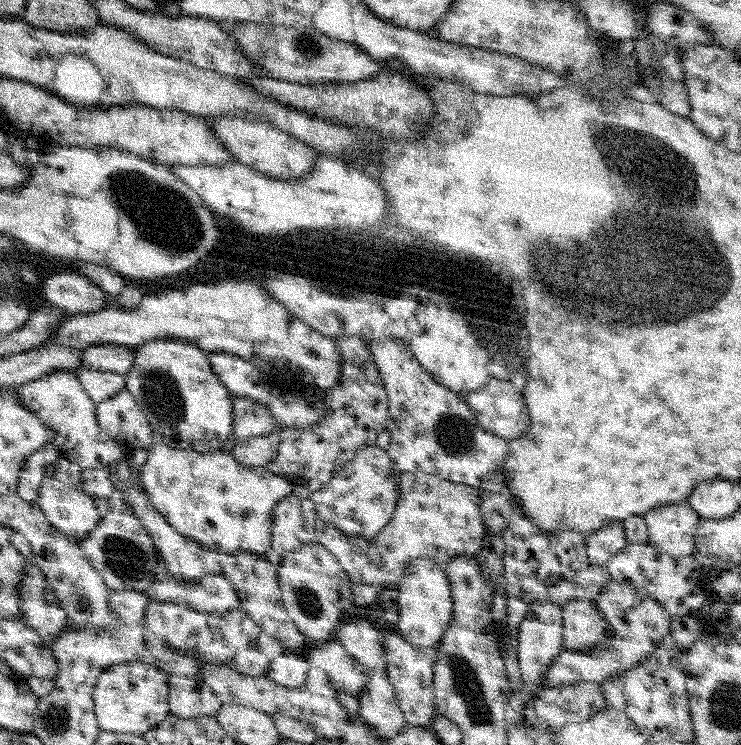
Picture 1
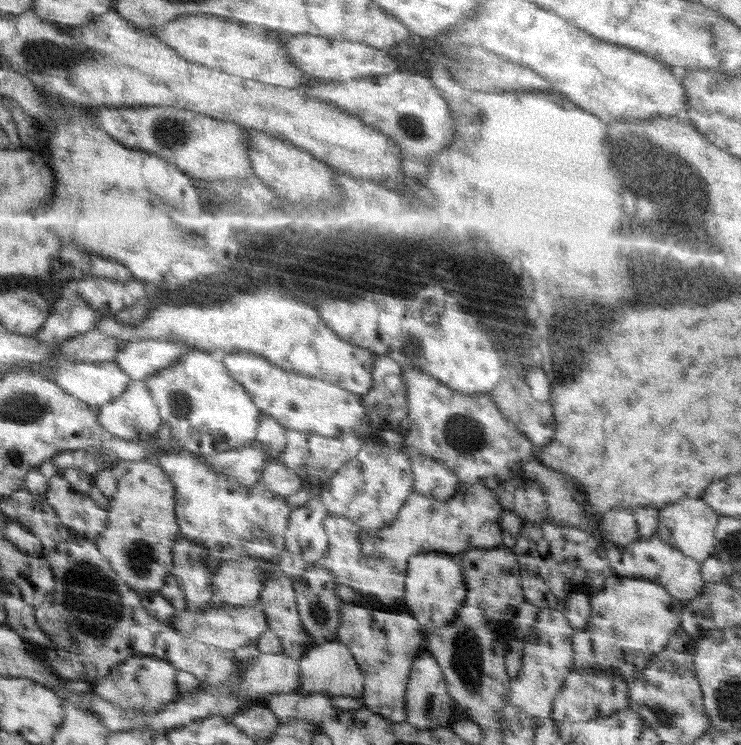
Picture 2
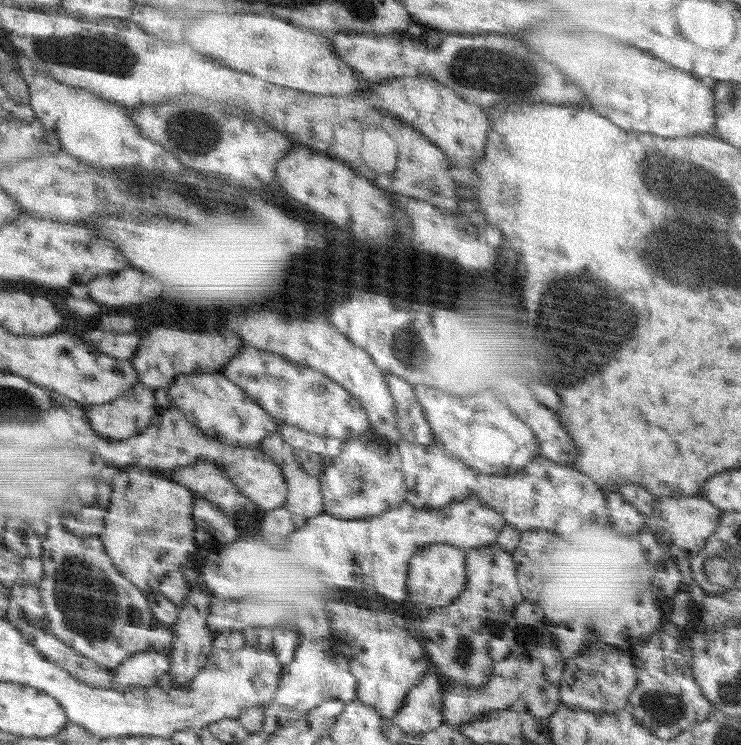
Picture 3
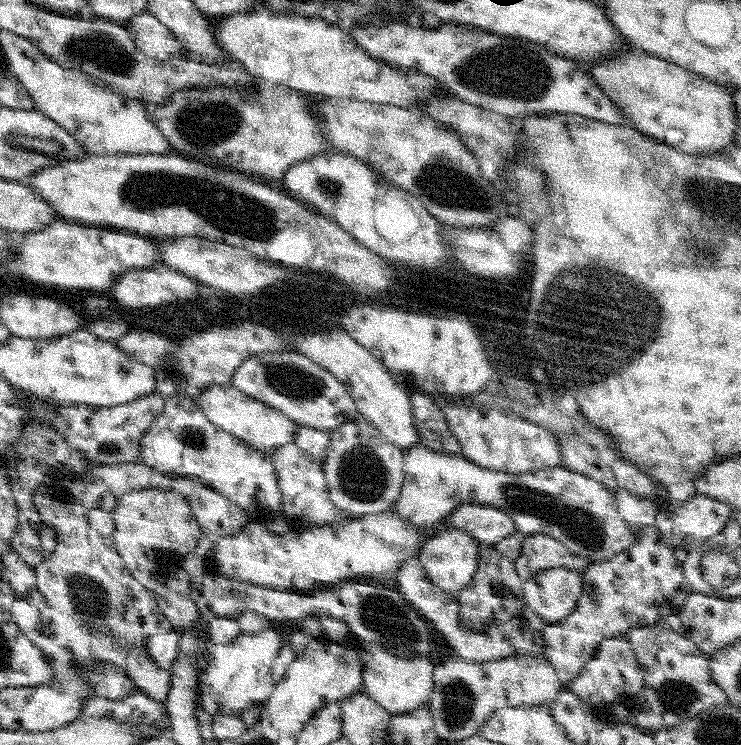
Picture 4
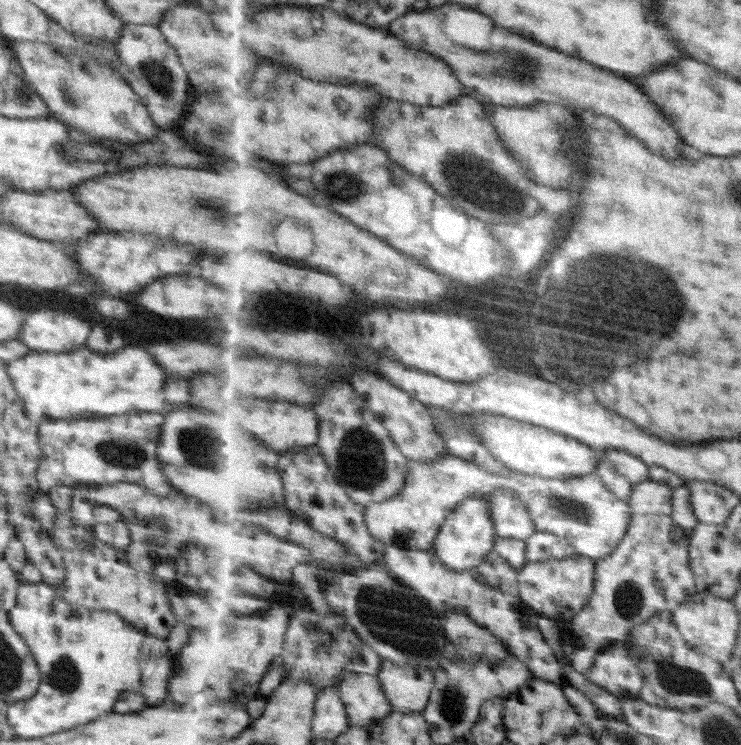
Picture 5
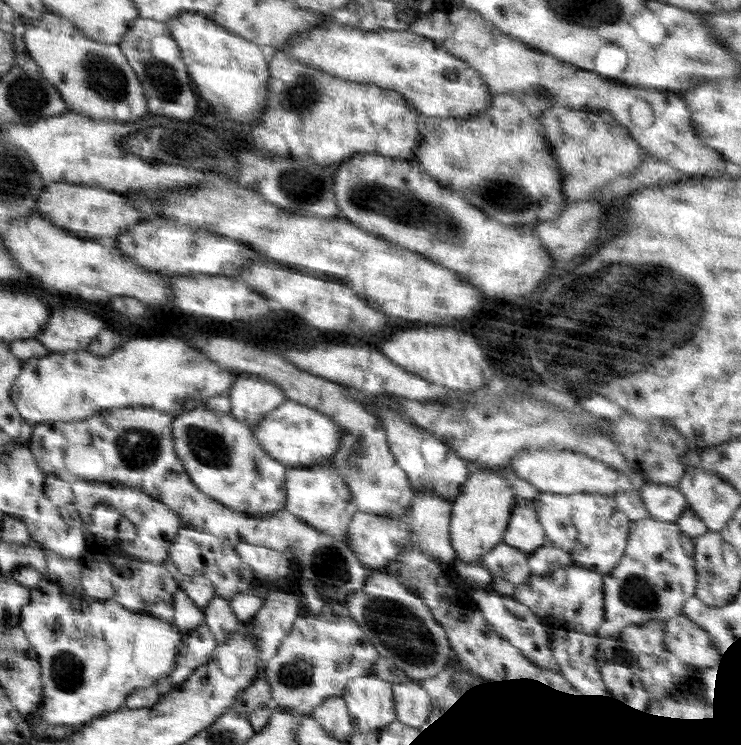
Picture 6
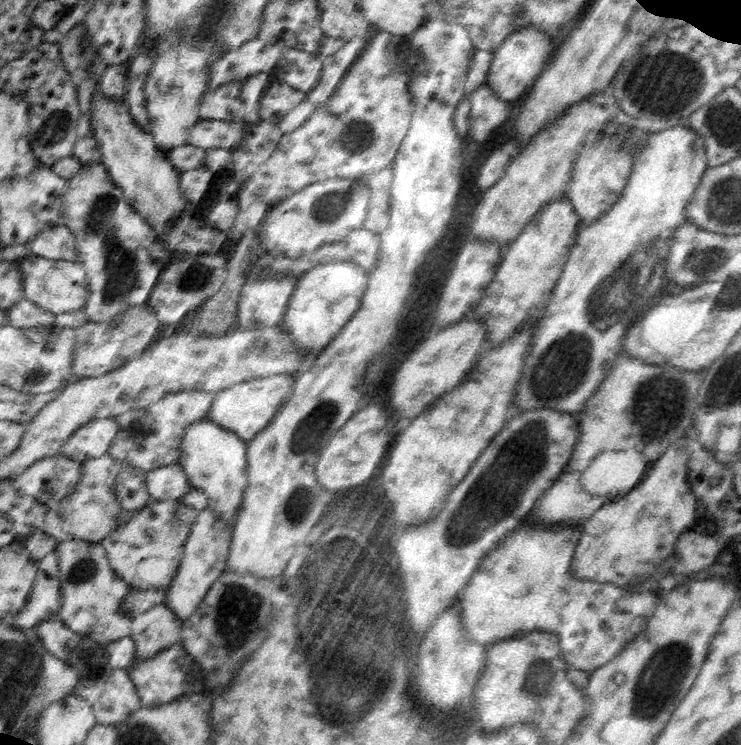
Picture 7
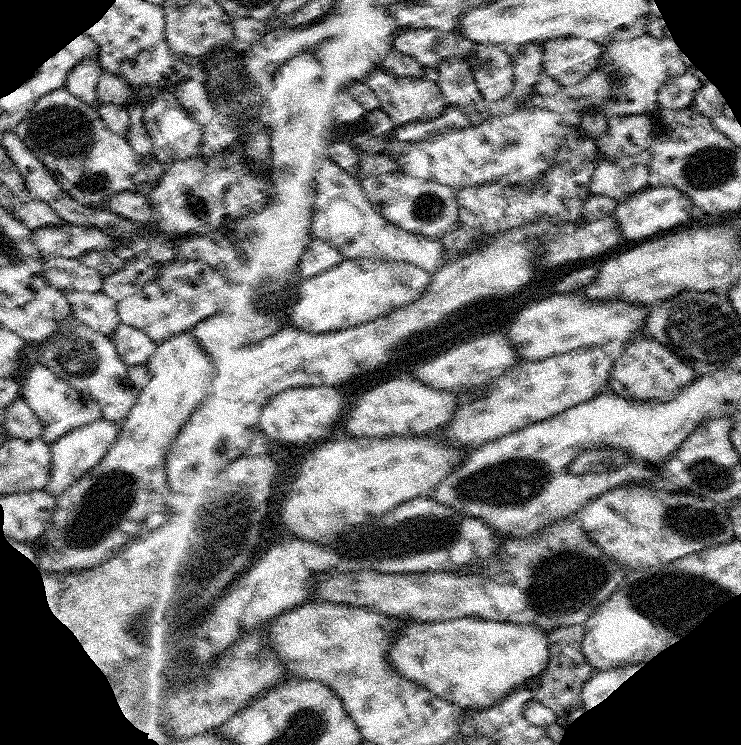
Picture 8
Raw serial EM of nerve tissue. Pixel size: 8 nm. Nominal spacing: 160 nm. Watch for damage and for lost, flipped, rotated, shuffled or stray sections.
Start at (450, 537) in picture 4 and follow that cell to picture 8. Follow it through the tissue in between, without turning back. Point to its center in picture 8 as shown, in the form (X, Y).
(100, 512)

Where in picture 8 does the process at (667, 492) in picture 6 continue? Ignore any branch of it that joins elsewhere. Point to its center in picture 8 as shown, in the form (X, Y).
(18, 466)

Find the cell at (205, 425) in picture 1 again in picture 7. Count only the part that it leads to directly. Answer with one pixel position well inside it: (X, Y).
(326, 298)

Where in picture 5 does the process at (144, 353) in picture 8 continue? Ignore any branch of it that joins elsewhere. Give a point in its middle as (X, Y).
(511, 517)

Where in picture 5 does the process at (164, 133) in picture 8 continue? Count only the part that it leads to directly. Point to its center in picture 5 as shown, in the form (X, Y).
(363, 696)

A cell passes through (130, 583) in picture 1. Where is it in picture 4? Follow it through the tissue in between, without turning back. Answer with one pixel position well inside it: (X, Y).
(156, 529)

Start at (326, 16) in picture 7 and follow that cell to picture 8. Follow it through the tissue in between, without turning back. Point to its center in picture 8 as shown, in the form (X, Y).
(569, 60)

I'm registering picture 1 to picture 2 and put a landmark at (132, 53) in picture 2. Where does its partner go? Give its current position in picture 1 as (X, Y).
(140, 54)

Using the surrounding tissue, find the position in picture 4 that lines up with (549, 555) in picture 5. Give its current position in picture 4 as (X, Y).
(548, 562)

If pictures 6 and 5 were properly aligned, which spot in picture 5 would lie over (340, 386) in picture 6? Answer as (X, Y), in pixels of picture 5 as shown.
(341, 379)

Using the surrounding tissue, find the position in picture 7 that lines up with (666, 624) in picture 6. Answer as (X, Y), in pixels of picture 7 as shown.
(45, 583)

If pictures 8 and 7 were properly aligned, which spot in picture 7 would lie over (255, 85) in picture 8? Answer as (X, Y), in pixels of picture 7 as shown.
(103, 205)

